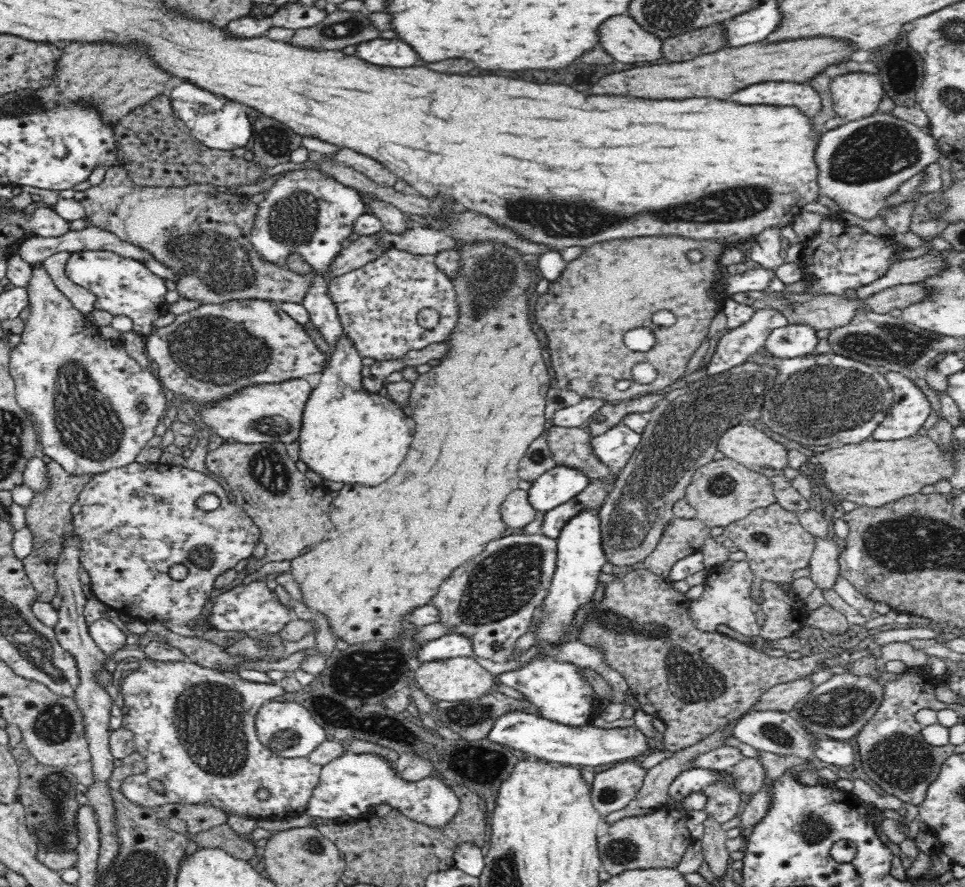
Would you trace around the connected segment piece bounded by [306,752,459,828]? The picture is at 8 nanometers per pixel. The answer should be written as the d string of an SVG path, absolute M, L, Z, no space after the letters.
M345 752L343 756L336 758L333 762L321 766L319 783L313 790L306 813L323 820L338 820L344 816L354 818L368 813L370 808L374 808L381 802L388 802L392 808L400 809L402 815L416 822L426 824L430 828L444 828L446 824L452 822L452 818L458 814L457 810L459 809L458 798L454 796L453 791L442 779L426 777L418 782L406 782L395 775L393 766L390 763L386 763L378 756Z

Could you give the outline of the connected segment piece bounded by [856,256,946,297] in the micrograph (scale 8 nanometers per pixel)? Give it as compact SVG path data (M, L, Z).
M920 256L915 260L904 260L895 262L888 266L886 274L882 278L878 278L872 284L859 286L856 292L859 297L867 297L879 290L890 288L898 285L912 285L934 276L936 272L940 272L944 268L944 261L933 256Z

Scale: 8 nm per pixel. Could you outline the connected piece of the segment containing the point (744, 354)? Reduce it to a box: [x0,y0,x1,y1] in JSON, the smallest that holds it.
[707,308,788,375]

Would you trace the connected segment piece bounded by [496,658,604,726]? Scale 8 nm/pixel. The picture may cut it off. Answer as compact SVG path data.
M534 658L520 670L496 675L496 678L500 684L522 693L528 701L533 702L542 718L567 726L592 725L593 720L604 711L598 711L598 707L594 707L594 700L598 700L598 696L590 689L590 684L586 684L577 668L578 666L569 662L554 662L549 658L535 660Z

